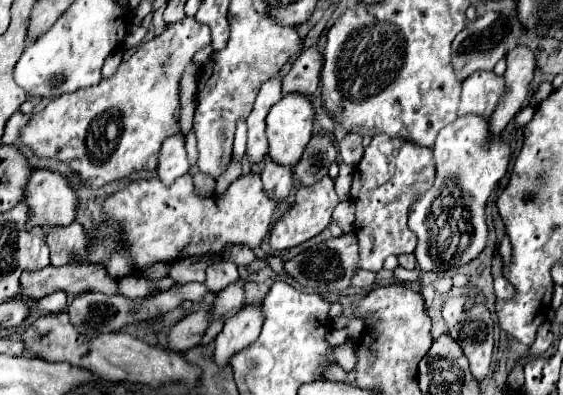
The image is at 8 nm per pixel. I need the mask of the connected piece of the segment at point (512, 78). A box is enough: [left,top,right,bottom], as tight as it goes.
[489,46,535,136]

